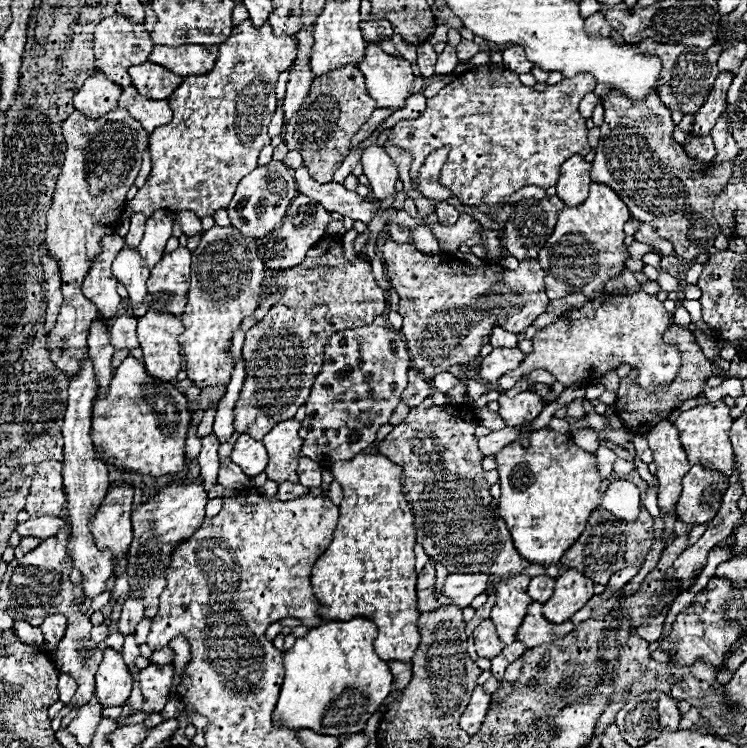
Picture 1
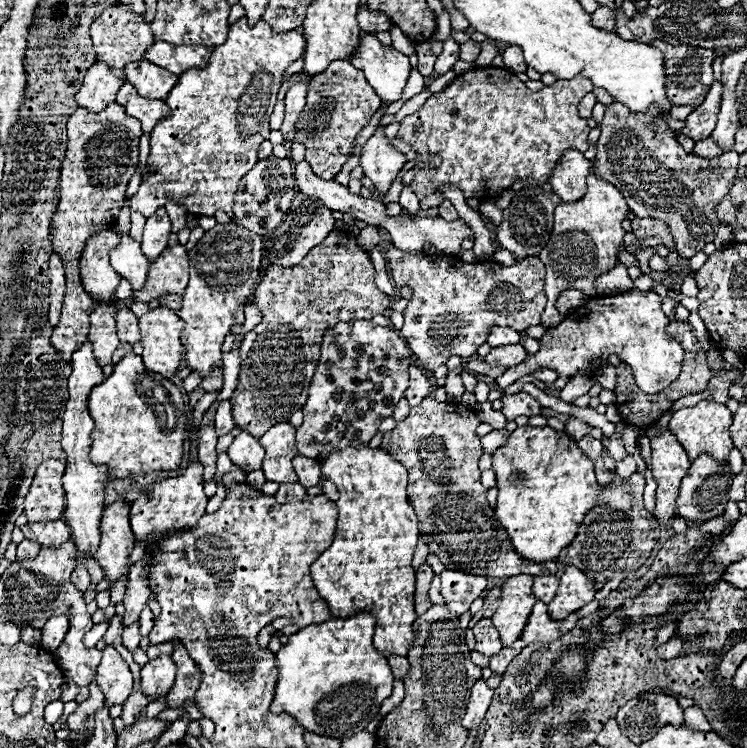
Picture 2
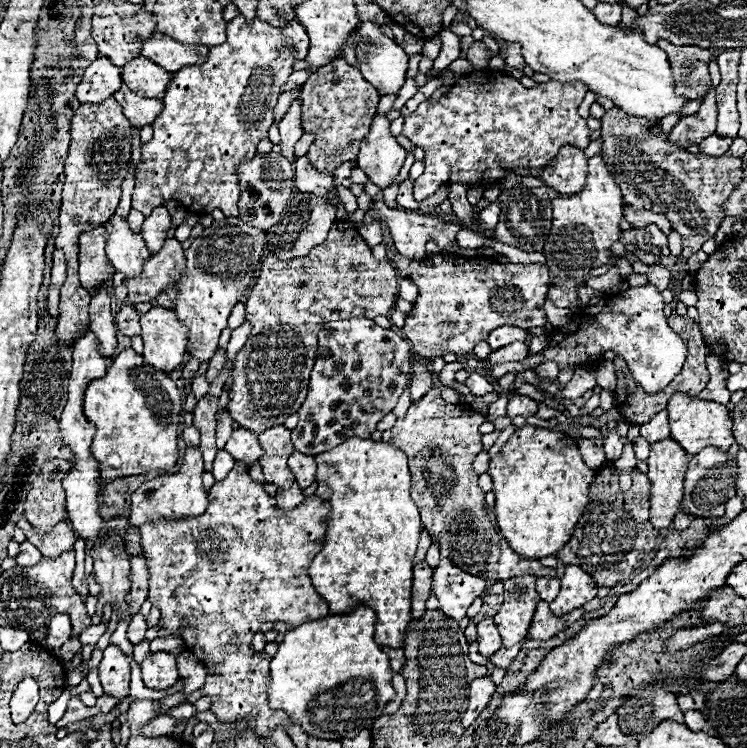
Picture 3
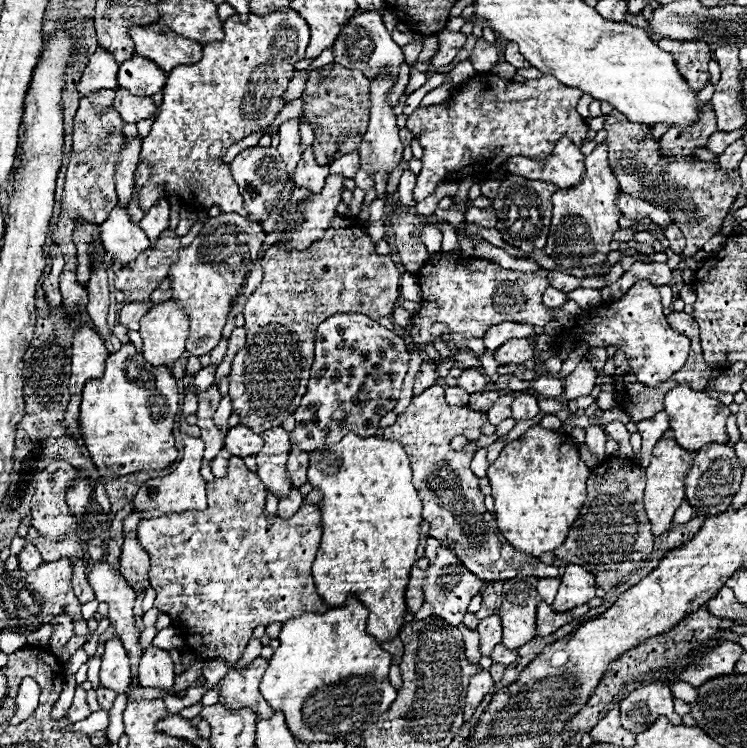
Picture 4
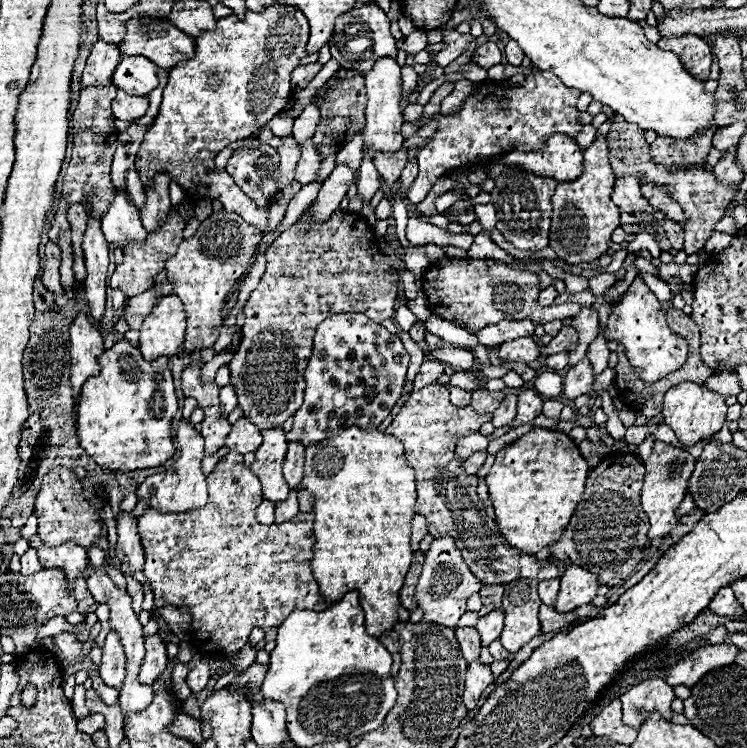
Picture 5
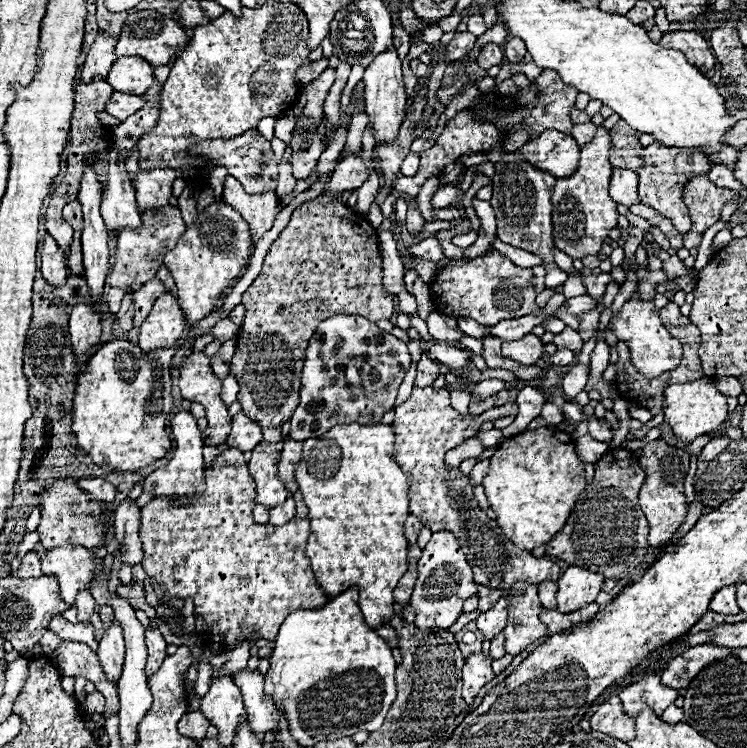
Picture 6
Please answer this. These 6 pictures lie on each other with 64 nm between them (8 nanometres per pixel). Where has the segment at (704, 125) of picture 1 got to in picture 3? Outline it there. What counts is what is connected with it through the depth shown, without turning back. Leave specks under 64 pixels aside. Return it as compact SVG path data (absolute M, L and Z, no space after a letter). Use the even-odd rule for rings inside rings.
M710 88L700 110L692 116L680 118L680 122L668 134L668 140L686 150L690 144L700 144L704 138L716 132L716 90Z

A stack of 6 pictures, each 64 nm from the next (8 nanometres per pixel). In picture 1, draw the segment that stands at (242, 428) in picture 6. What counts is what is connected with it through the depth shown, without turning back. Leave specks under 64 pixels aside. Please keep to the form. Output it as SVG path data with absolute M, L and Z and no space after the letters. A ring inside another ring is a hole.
M240 434L238 442L232 448L230 460L234 464L238 464L244 470L244 474L256 476L256 474L264 472L264 466L268 464L266 462L268 454L266 454L266 448L262 446L260 440L250 438L248 434Z

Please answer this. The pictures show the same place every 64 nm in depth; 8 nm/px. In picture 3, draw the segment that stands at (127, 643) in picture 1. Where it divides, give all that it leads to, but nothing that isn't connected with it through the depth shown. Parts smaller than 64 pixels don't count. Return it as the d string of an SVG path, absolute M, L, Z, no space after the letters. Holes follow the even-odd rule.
M136 614L136 616L132 618L132 624L128 626L128 640L130 640L132 644L138 644L138 640L144 638L146 630L148 630L148 628L146 628L144 618L142 618L140 614Z

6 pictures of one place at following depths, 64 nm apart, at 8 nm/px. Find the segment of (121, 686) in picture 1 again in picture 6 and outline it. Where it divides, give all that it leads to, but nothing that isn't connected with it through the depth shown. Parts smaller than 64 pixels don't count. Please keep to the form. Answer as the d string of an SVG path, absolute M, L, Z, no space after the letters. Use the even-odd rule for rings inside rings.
M112 620L112 624L106 628L104 636L98 642L96 654L106 676L112 682L116 682L120 678L120 666L124 662L124 640L122 640L122 628L118 620Z

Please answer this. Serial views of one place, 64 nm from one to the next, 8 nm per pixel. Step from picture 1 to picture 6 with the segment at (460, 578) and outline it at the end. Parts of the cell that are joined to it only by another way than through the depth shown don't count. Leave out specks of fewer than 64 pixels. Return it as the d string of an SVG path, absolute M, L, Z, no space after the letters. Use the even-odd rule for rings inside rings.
M448 530L432 532L432 538L422 550L422 556L418 560L418 580L414 584L414 592L410 598L410 606L416 612L414 626L420 630L426 628L448 630L462 614L462 604L476 592L478 584L472 580L472 568L466 562L458 538Z

